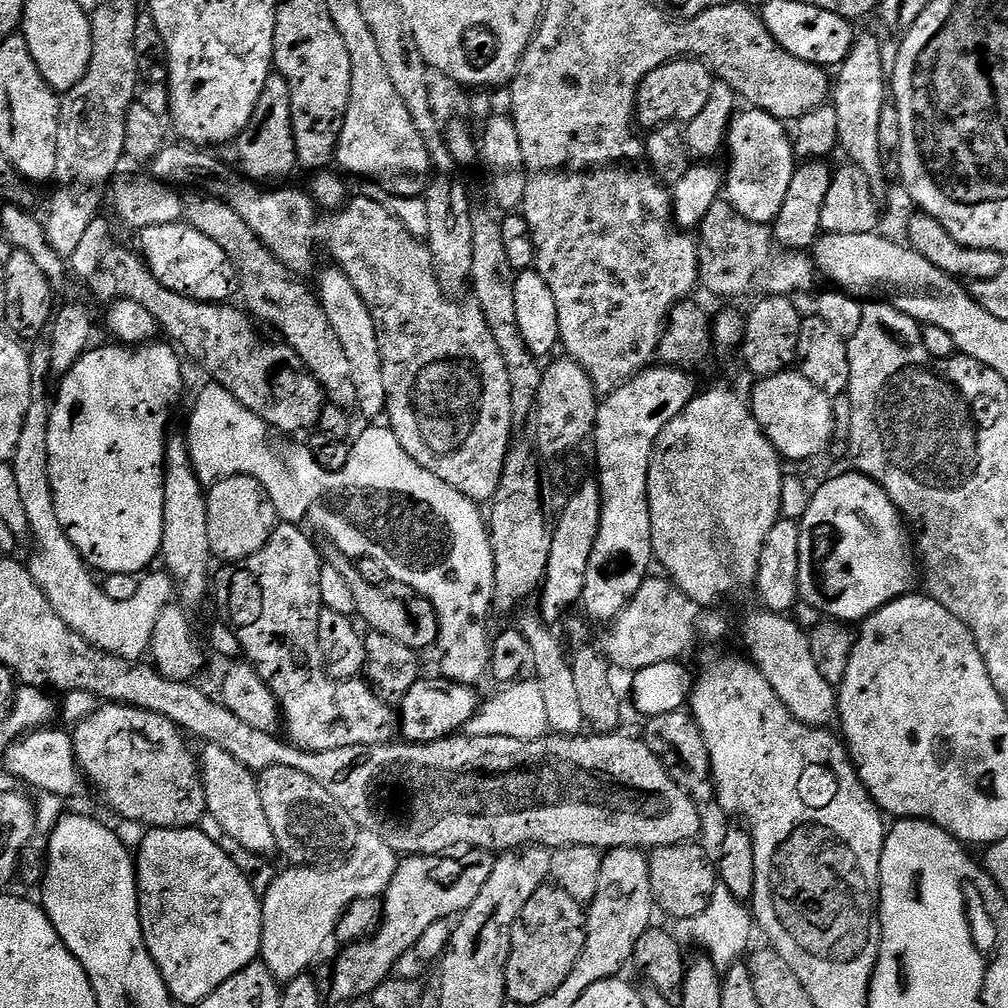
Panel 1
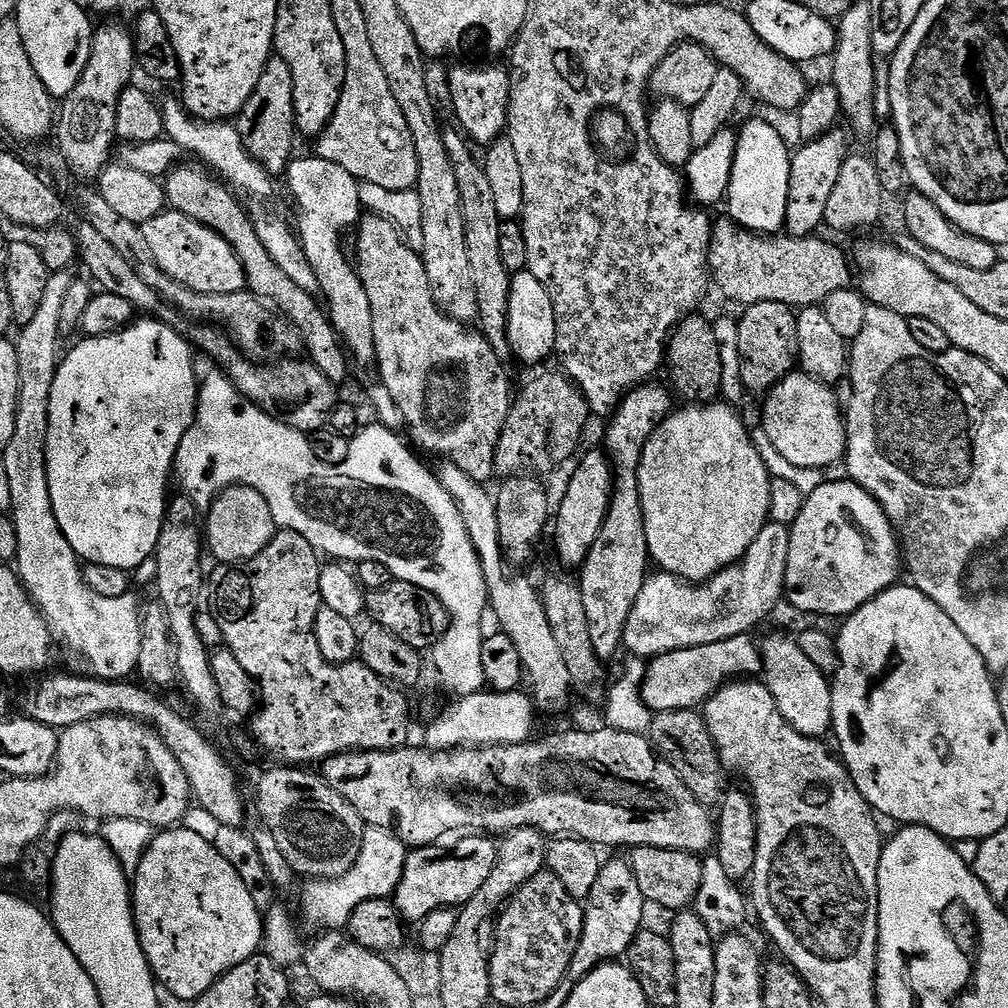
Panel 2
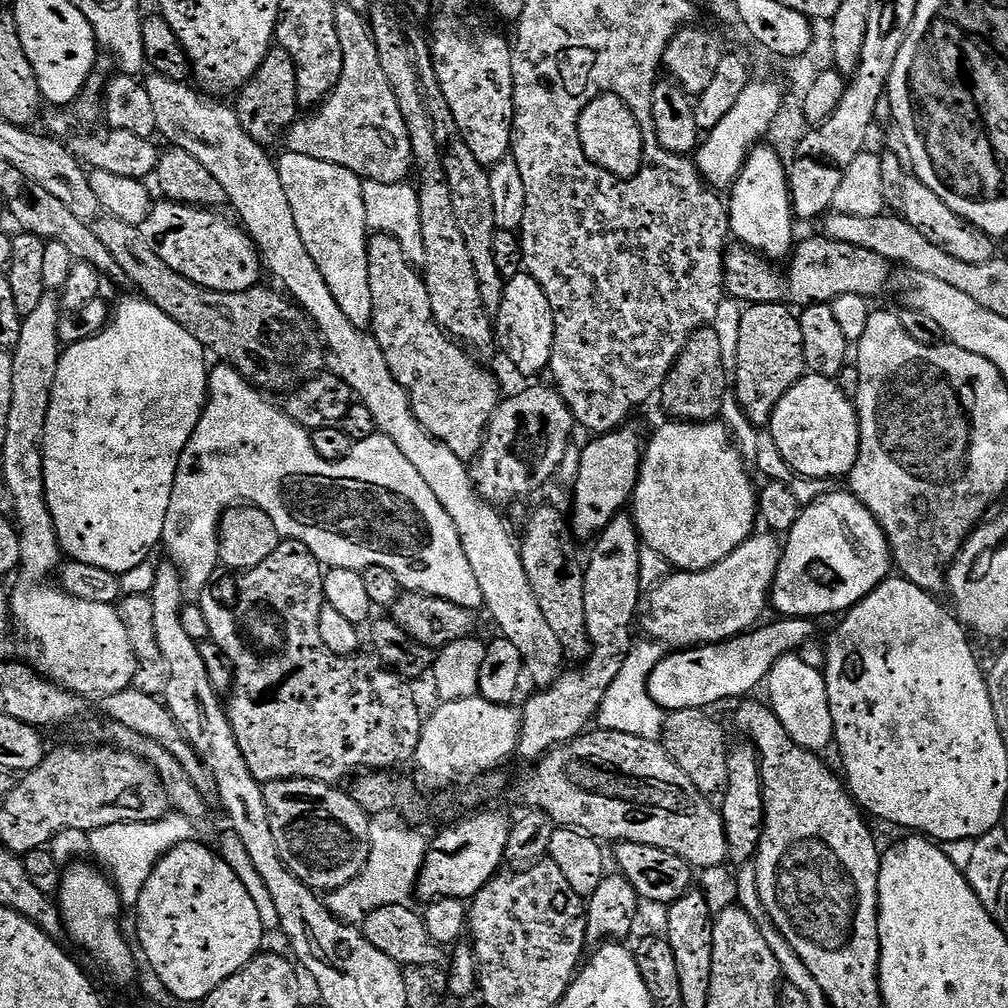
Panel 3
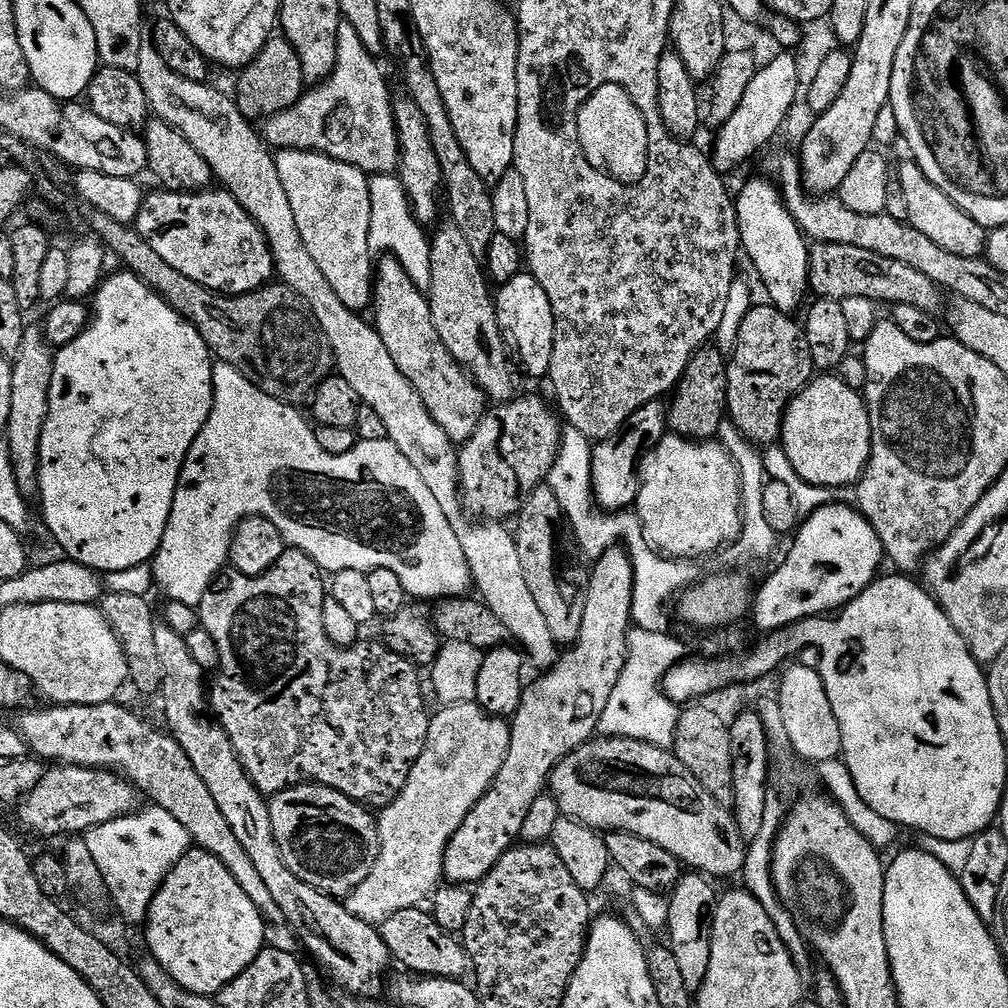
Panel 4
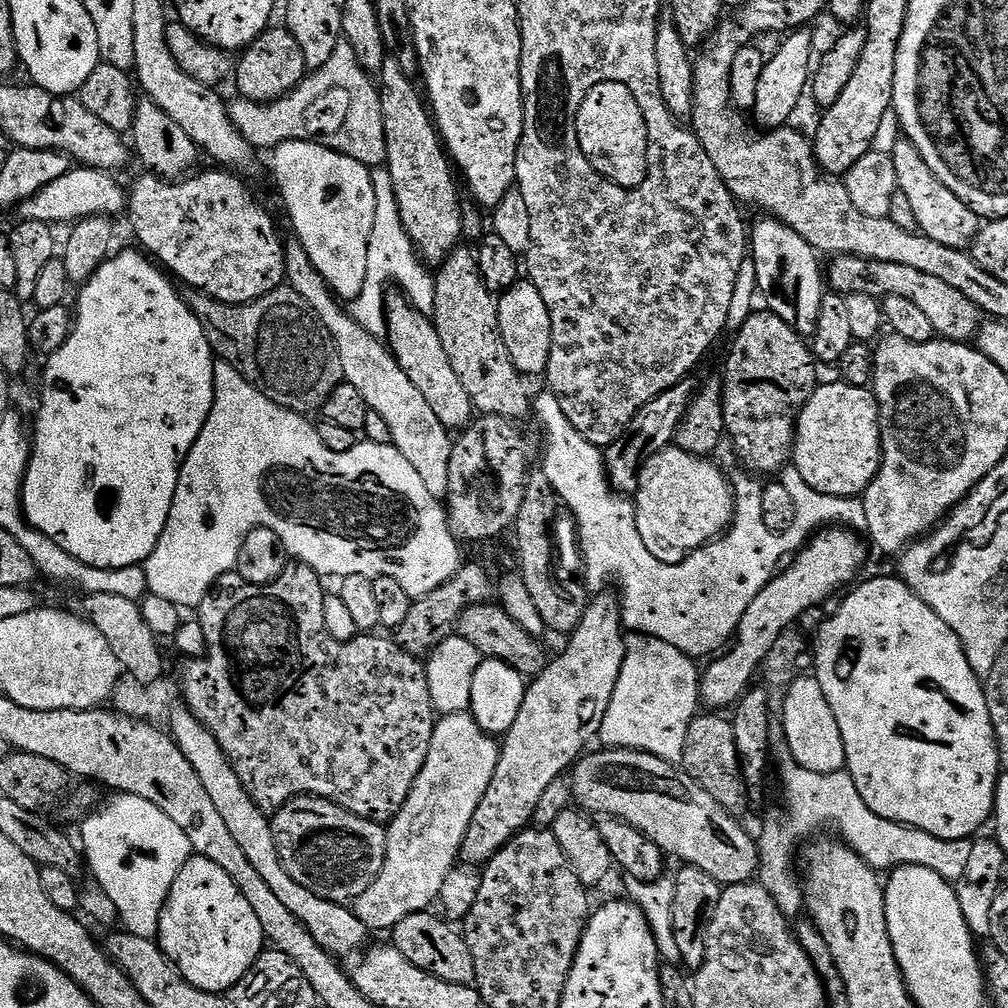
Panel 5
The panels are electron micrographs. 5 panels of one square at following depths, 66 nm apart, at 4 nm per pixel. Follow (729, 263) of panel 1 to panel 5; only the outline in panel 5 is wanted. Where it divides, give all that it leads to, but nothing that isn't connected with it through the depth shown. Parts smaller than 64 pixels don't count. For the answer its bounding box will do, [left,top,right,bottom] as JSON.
[826,256,982,342]

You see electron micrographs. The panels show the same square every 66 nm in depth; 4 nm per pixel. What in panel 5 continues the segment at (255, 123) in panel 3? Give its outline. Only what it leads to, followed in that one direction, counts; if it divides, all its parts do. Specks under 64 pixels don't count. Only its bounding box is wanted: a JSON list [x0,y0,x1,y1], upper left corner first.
[234,26,306,104]

